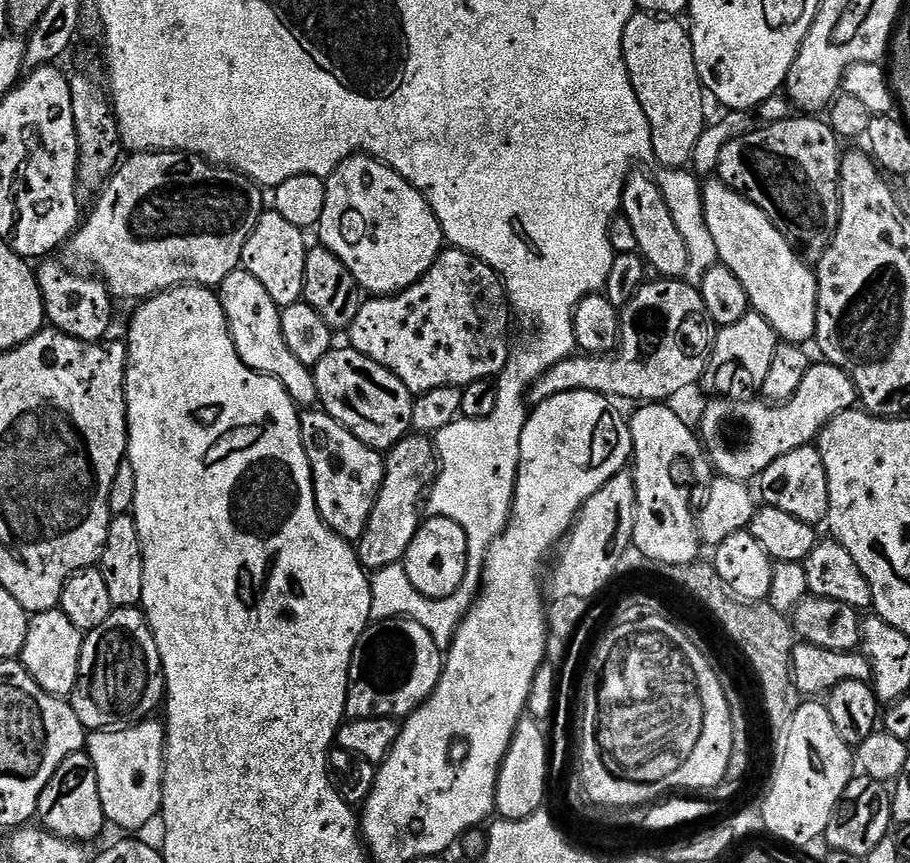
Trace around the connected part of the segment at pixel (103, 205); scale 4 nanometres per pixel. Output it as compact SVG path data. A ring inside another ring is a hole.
M132 152L129 157L129 160L127 157L121 163L99 195L95 197L97 200L96 205L92 208L92 213L89 216L87 213L86 219L67 241L66 247L63 249L63 252L65 251L63 259L73 269L91 270L108 285L108 291L112 293L113 297L120 299L121 296L124 300L143 302L150 296L157 296L159 292L168 292L171 288L190 284L215 289L231 272L237 271L241 267L242 250L266 211L266 196L263 196L265 193L262 191L261 185L255 184L250 177L236 172L233 168L213 164L212 161L205 160L202 156L192 156L189 152Z

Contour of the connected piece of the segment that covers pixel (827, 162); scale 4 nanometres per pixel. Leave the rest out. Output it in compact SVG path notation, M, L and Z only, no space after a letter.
M796 114L726 142L715 175L758 206L787 240L799 246L805 261L815 262L822 258L838 230L841 155L841 141L827 119Z

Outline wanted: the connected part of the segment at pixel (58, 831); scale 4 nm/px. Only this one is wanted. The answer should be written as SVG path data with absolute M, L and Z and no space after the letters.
M87 751L70 754L70 758L66 758L58 770L54 770L54 778L46 782L46 790L42 790L40 795L36 816L46 831L53 832L63 840L93 842L103 834L106 821L102 810L102 794L98 794L98 774Z

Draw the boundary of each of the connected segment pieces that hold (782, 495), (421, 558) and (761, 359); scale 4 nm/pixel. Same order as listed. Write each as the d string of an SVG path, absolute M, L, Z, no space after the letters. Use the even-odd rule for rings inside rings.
M819 447L795 448L790 450L790 454L782 454L782 458L775 460L758 477L759 484L760 492L764 495L763 503L767 507L794 514L794 518L813 526L823 525L827 521L828 479Z
M428 516L414 534L414 542L410 542L402 563L414 588L426 598L434 600L454 594L462 586L468 569L466 530L445 516Z
M749 310L738 322L720 328L716 333L716 341L712 347L712 356L708 359L708 368L702 377L702 388L709 392L712 398L744 398L755 390L763 389L766 373L770 371L770 362L774 359L774 350L778 343L776 331L766 322L764 316Z

